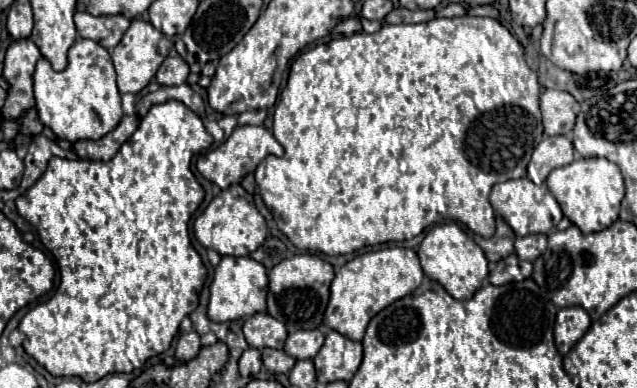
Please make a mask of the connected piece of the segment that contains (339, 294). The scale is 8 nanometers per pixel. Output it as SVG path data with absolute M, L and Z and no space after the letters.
M395 246L359 254L347 262L331 282L331 298L325 310L325 324L351 340L361 340L369 320L385 306L393 304L397 298L411 294L421 284L423 276L425 274L419 264L419 256L411 248Z

